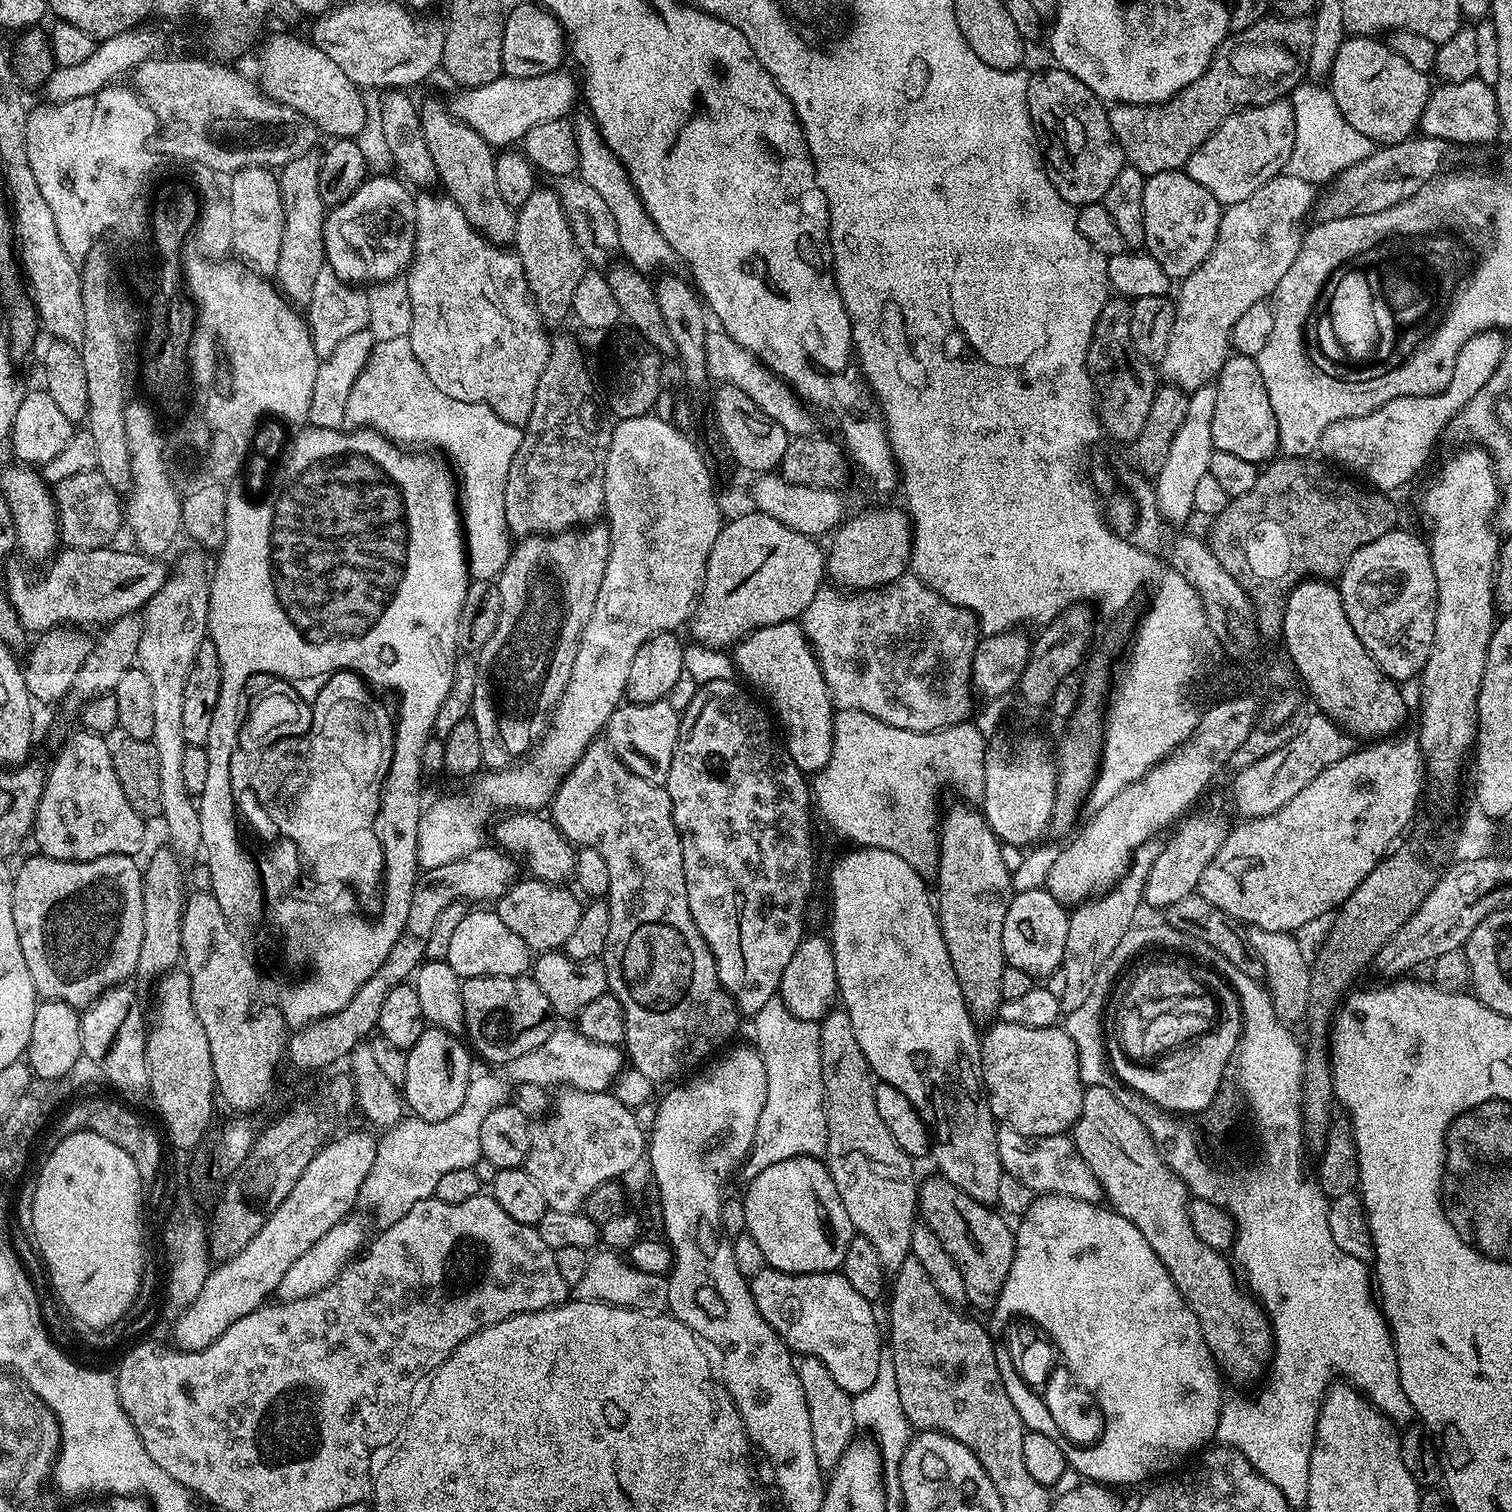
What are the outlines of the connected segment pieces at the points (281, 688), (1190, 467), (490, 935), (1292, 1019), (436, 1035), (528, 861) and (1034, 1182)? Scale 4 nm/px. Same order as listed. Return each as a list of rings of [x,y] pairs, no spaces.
[[[271,678],[251,680],[241,688],[241,696],[243,716],[240,716],[235,734],[238,736],[240,746],[256,748],[258,752],[264,752],[264,744],[266,744],[266,750],[272,754],[274,750],[280,748],[280,738],[290,740],[292,732],[304,732],[308,735],[315,727],[316,705],[304,696],[304,690],[298,683]]]
[[[1215,383],[1204,384],[1194,390],[1188,397],[1186,418],[1182,418],[1182,426],[1178,426],[1178,434],[1174,434],[1174,442],[1170,442],[1170,454],[1166,454],[1166,462],[1162,470],[1154,477],[1156,484],[1156,500],[1154,507],[1160,511],[1165,521],[1184,524],[1188,516],[1193,515],[1194,489],[1198,478],[1208,475],[1212,446],[1212,423],[1214,422],[1214,406],[1218,402],[1218,390]]]
[[[494,910],[488,912],[465,911],[454,934],[450,934],[447,962],[462,978],[470,976],[522,976],[530,968],[530,949],[526,942],[514,934]]]
[[[1249,927],[1246,932],[1247,945],[1264,968],[1262,980],[1268,989],[1268,997],[1272,999],[1274,1014],[1287,1026],[1294,1026],[1299,1020],[1301,1023],[1308,1015],[1310,960],[1304,957],[1296,938],[1290,932],[1271,932],[1253,927]]]
[[[428,1026],[414,1047],[407,1049],[406,1055],[402,1095],[407,1111],[415,1119],[426,1122],[442,1122],[442,1118],[450,1118],[450,1114],[462,1106],[466,1086],[474,1075],[474,1056],[469,1045],[460,1036],[452,1036],[446,1030]]]
[[[509,811],[499,817],[500,821],[491,829],[490,836],[494,839],[495,847],[505,851],[515,858],[521,865],[529,868],[535,879],[543,880],[548,884],[563,885],[564,879],[573,875],[576,858],[573,845],[565,840],[556,825],[547,815],[536,812]]]
[[[1004,1126],[997,1131],[996,1141],[998,1142],[998,1158],[1005,1173],[1018,1178],[1018,1182],[1022,1182],[1022,1186],[1026,1186],[1033,1194],[1069,1196],[1091,1204],[1100,1204],[1104,1200],[1104,1191],[1098,1182],[1098,1178],[1094,1178],[1094,1170],[1090,1170],[1090,1166],[1086,1166],[1082,1154],[1078,1154],[1076,1143],[1072,1141],[1071,1135],[1023,1136],[1018,1134],[1016,1128]]]

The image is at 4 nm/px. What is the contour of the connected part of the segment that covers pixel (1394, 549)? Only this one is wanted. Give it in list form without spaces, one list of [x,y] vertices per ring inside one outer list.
[[[1400,531],[1382,534],[1382,538],[1374,538],[1374,542],[1359,548],[1340,573],[1338,587],[1346,618],[1350,618],[1350,626],[1354,626],[1354,634],[1358,634],[1362,646],[1366,646],[1374,662],[1389,678],[1405,682],[1411,676],[1412,679],[1419,677],[1426,666],[1426,658],[1430,658],[1436,617],[1436,579],[1427,543],[1412,532]]]

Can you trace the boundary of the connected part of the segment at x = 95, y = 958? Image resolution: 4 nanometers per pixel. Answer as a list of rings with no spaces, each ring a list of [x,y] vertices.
[[[35,854],[20,869],[15,869],[14,875],[12,877],[12,905],[14,906],[14,926],[18,930],[18,938],[20,939],[20,945],[22,946],[22,954],[26,958],[26,970],[30,970],[30,978],[34,982],[36,987],[37,997],[43,998],[45,1000],[57,1000],[58,1002],[66,1002],[71,1008],[77,1010],[83,1010],[88,1007],[88,1005],[94,1003],[107,988],[115,988],[117,986],[123,985],[124,980],[127,976],[135,977],[137,975],[136,967],[138,966],[138,950],[142,950],[142,890],[144,889],[144,878],[142,875],[141,865],[137,863],[135,859],[131,856],[103,856],[102,858],[94,858],[93,860],[55,860],[49,856],[43,854]]]

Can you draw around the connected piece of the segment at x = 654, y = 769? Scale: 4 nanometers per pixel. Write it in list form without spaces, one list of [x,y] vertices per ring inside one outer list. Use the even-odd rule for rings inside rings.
[[[667,699],[649,704],[621,703],[610,714],[606,725],[606,742],[626,767],[634,774],[646,778],[651,784],[663,785],[670,774],[670,758],[678,742],[681,713]]]

